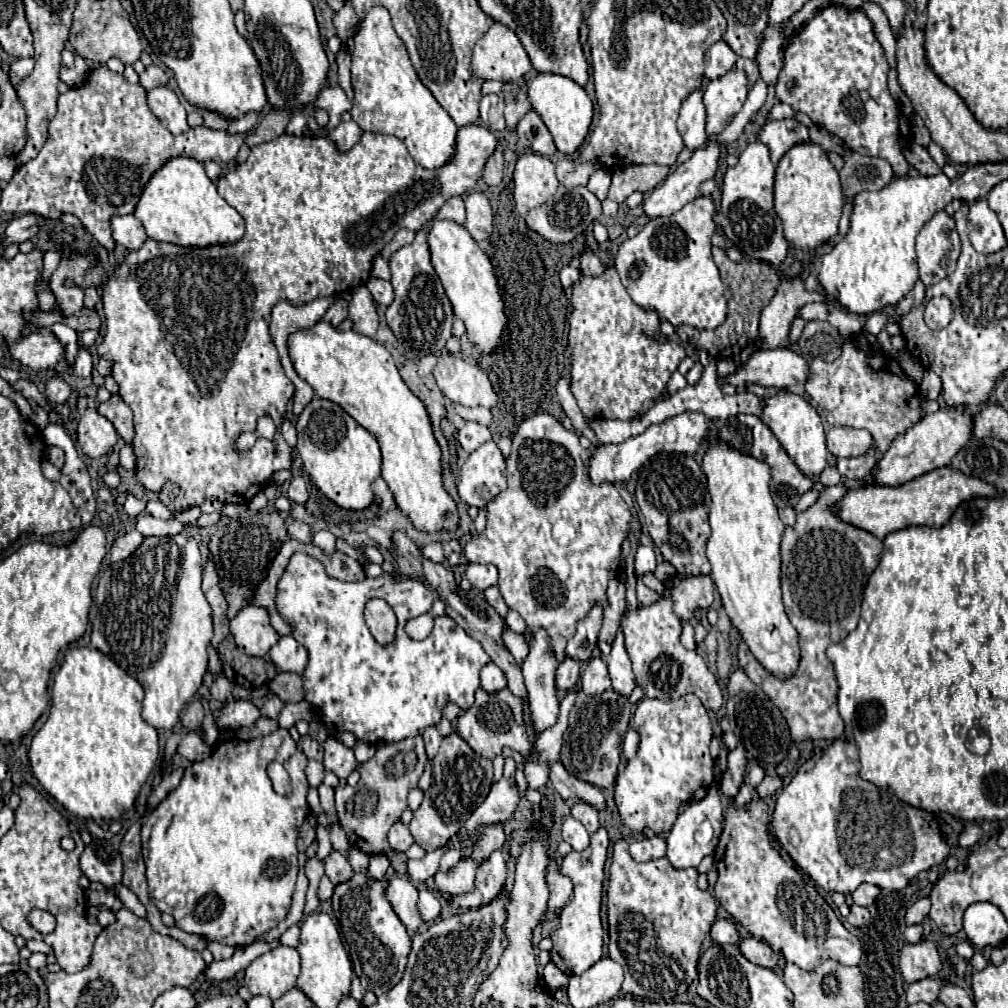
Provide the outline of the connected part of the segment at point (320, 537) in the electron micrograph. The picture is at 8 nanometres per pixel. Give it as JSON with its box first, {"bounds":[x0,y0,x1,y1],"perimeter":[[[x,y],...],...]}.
{"bounds":[312,531,336,555],"perimeter":[[[316,531],[312,543],[314,543],[316,547],[320,547],[320,549],[322,549],[324,553],[328,553],[328,555],[332,555],[332,553],[336,551],[336,537],[334,537],[330,531]]]}

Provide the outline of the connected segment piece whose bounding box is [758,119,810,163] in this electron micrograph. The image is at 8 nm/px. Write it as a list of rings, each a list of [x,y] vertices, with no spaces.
[[[782,119],[782,121],[764,123],[758,141],[762,141],[770,149],[772,161],[778,163],[788,149],[800,143],[808,143],[810,137],[808,137],[808,129],[802,123],[794,119]]]

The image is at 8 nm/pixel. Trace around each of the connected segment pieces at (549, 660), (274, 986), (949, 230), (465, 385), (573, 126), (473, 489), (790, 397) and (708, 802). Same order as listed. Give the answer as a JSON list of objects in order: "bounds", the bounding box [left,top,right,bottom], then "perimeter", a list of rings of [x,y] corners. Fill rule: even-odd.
[{"bounds":[522,629,558,733],"perimeter":[[[540,629],[530,643],[530,655],[522,665],[524,683],[528,691],[530,725],[536,733],[546,731],[558,719],[558,697],[556,697],[556,669],[558,661],[548,649],[548,635]]]},{"bounds":[244,947,300,1001],"perimeter":[[[276,947],[256,957],[246,967],[244,987],[252,995],[264,995],[272,1001],[296,985],[300,975],[300,955],[294,947]]]},{"bounds":[916,211,960,287],"perimeter":[[[944,211],[934,213],[916,239],[916,251],[920,281],[926,287],[948,277],[956,269],[956,259],[960,255],[960,237],[954,219]]]},{"bounds":[434,351,496,407],"perimeter":[[[444,351],[434,367],[434,377],[442,393],[464,407],[496,407],[496,393],[488,375],[472,361]]]},{"bounds":[528,73,594,155],"perimeter":[[[538,73],[528,87],[528,97],[530,97],[534,111],[542,117],[548,131],[552,133],[556,149],[564,155],[576,153],[580,149],[580,145],[584,143],[584,137],[590,131],[592,115],[594,115],[592,101],[586,95],[586,91],[568,77],[552,75],[552,73]]]},{"bounds":[458,441,506,509],"perimeter":[[[486,441],[476,451],[472,451],[468,461],[460,467],[460,483],[458,483],[460,499],[470,507],[474,505],[474,507],[482,509],[504,489],[506,489],[506,461],[504,461],[498,445],[494,441]]]},{"bounds":[762,391,828,477],"perimeter":[[[790,391],[780,393],[776,397],[764,399],[764,409],[762,409],[762,423],[770,427],[770,431],[776,435],[780,441],[782,449],[788,453],[788,457],[796,463],[796,467],[806,475],[806,477],[818,477],[826,465],[828,465],[828,449],[826,449],[826,431],[820,415],[816,409],[800,395],[794,395]]]},{"bounds":[666,785,724,869],"perimeter":[[[712,785],[712,789],[706,793],[704,799],[690,803],[690,807],[678,815],[674,827],[670,829],[670,835],[666,837],[666,857],[676,869],[686,869],[686,867],[698,867],[698,863],[706,857],[712,855],[718,837],[724,827],[724,815],[722,815],[722,805],[720,805],[720,785]]]}]

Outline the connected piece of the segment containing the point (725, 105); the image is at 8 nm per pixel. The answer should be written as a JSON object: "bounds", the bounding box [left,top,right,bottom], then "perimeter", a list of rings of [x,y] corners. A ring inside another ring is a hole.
{"bounds":[702,69,748,135],"perimeter":[[[738,69],[728,71],[724,77],[708,81],[702,101],[706,107],[706,133],[718,135],[742,109],[748,95],[746,75]]]}

